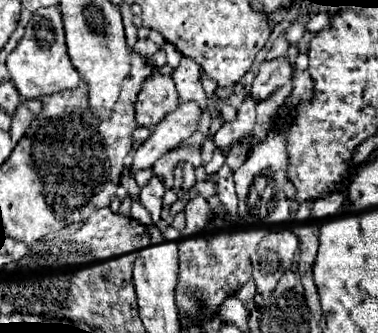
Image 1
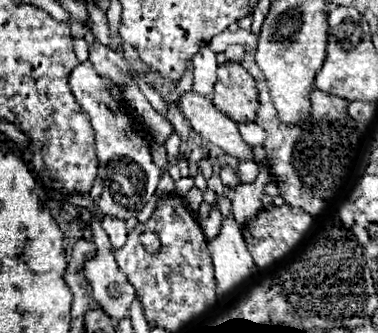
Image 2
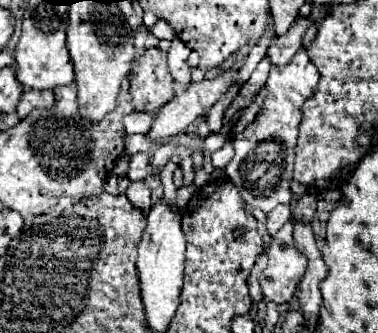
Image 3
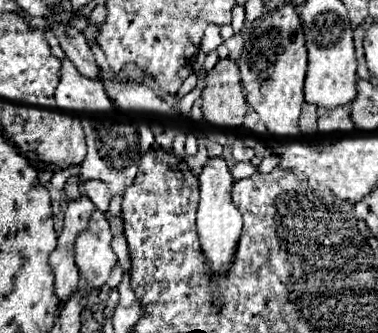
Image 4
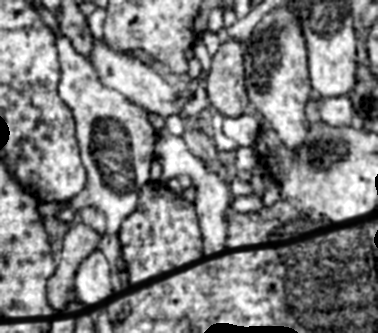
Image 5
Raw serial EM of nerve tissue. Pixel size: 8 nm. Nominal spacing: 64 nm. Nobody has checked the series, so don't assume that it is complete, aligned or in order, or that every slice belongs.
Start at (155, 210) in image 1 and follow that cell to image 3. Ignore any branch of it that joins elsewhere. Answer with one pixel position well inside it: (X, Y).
(160, 158)

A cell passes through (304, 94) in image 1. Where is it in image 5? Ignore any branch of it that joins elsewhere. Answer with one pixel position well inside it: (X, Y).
(118, 146)

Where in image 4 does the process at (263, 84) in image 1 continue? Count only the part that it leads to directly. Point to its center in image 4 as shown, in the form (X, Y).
(78, 51)

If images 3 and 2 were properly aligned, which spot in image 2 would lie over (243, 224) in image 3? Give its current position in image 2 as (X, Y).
(145, 233)

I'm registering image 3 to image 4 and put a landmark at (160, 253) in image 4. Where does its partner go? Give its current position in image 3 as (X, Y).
(219, 271)

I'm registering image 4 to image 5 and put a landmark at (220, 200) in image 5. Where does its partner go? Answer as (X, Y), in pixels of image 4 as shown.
(221, 166)

